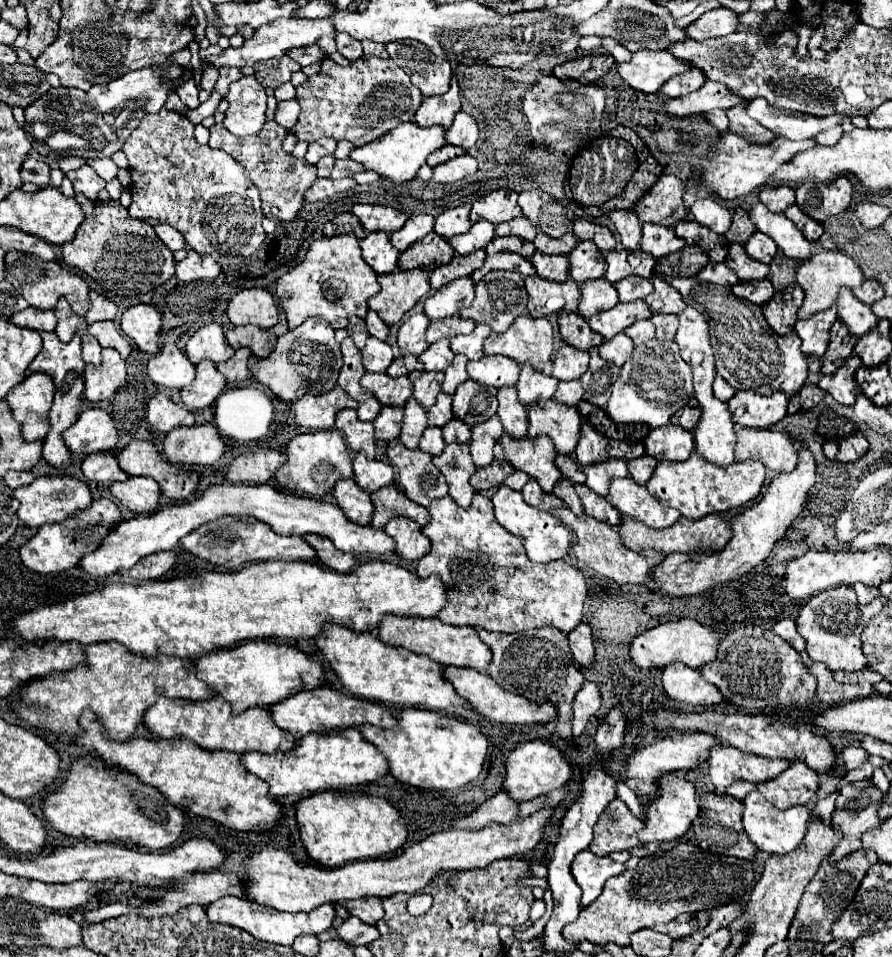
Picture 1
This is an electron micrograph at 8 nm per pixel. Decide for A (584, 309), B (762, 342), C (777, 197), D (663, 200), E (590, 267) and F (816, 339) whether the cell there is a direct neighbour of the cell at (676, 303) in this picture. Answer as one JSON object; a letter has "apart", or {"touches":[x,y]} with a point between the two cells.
{"A":"apart","B":{"touches":[678,291]},"C":"apart","D":"apart","E":"apart","F":"apart"}

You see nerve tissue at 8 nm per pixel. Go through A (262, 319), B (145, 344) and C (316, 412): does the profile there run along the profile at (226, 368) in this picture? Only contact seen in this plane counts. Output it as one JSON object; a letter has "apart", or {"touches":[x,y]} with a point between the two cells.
{"A":"apart","B":"apart","C":"apart"}

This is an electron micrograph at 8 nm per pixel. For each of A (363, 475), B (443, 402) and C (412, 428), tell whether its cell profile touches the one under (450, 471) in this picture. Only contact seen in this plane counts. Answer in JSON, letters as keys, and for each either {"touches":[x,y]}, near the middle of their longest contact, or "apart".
{"A":"apart","B":"apart","C":"apart"}

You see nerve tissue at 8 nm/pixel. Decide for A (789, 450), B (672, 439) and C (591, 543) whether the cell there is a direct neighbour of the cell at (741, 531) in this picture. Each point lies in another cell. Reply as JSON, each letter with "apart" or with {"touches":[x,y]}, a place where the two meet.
{"A":{"touches":[797,460]},"B":"apart","C":{"touches":[656,566]}}

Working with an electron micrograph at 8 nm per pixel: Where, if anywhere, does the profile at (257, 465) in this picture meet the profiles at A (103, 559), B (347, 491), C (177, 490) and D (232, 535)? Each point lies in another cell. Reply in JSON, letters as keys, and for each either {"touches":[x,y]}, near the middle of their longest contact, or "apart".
{"A":{"touches":[246,483]},"B":"apart","C":"apart","D":"apart"}

